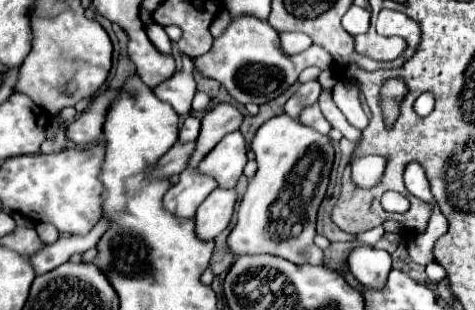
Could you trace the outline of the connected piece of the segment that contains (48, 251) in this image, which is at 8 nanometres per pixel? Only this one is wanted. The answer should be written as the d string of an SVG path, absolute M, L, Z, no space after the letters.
M102 217L98 221L98 225L88 235L84 235L84 237L80 237L80 235L60 237L56 243L46 245L40 253L36 253L36 255L30 257L30 261L32 261L34 269L36 269L36 275L42 275L42 273L48 273L48 271L56 269L58 265L66 263L74 253L82 255L88 249L96 247L96 243L102 237L102 233L106 231L106 227L108 227L108 221Z

